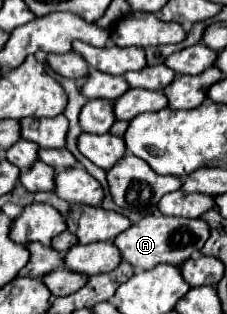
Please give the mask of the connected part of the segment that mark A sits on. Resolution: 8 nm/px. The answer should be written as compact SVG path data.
M146 215L140 223L132 225L120 233L114 245L122 251L122 259L128 261L136 271L148 271L160 263L182 265L194 253L202 251L206 239L210 237L210 227L204 219L182 219L166 215Z

